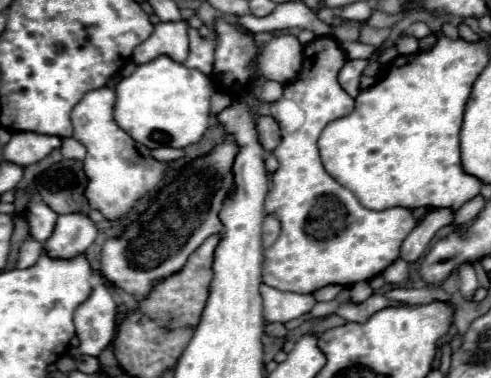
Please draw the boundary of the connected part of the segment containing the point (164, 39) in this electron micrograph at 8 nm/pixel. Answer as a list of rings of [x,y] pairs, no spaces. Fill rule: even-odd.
[[[158,22],[148,40],[138,44],[132,52],[132,62],[140,66],[142,62],[150,62],[150,58],[158,58],[158,54],[166,54],[174,58],[174,62],[186,62],[188,58],[188,22]]]

